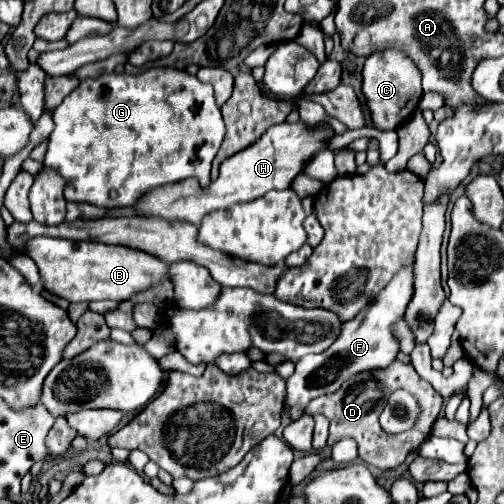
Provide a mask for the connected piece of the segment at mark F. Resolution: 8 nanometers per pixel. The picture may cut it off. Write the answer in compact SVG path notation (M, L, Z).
M404 268L400 270L400 274L396 274L390 280L384 292L380 292L374 298L374 302L370 302L364 308L364 312L358 312L356 318L344 324L340 336L328 350L320 354L304 356L304 360L296 362L294 374L286 380L288 392L284 398L284 410L290 416L290 420L298 420L300 416L304 416L304 408L308 406L308 402L312 402L314 398L322 394L336 392L356 372L372 370L372 368L386 368L396 358L400 346L396 338L392 336L390 326L406 312L410 298L412 298L412 268Z

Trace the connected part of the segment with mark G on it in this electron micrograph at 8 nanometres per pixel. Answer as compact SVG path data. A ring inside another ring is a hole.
M148 68L140 74L102 74L98 78L86 78L78 84L78 88L74 92L70 92L62 104L54 110L54 132L48 136L50 138L50 144L48 144L48 152L46 152L46 158L44 158L44 164L46 166L52 166L52 168L58 168L60 174L64 176L64 180L68 180L66 188L64 188L64 196L66 200L72 200L72 202L88 202L88 204L94 204L94 206L102 206L102 208L114 208L114 206L132 206L138 196L142 196L146 190L150 188L156 188L160 184L168 184L168 182L178 182L178 180L184 180L184 178L190 178L190 176L196 176L200 180L200 186L208 186L210 184L210 164L222 144L222 138L224 138L224 132L226 132L226 126L224 126L224 118L222 118L222 112L220 108L216 106L214 102L214 90L210 84L202 84L196 76L190 76L186 70L178 70L178 68ZM116 192L118 196L116 198L110 198L110 194Z

